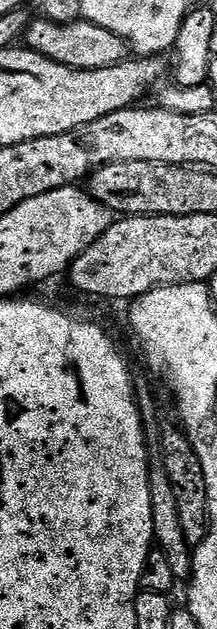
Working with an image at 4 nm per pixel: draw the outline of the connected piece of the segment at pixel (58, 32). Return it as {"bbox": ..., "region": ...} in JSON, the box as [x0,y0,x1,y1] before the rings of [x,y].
{"bbox":[22,17,130,71],"region":[[[47,17],[33,18],[24,32],[22,39],[29,51],[37,51],[40,55],[52,59],[74,69],[93,71],[123,63],[129,58],[130,47],[118,33],[110,33],[110,29],[102,29],[102,25],[89,23],[81,17],[72,23],[56,23]]]}

